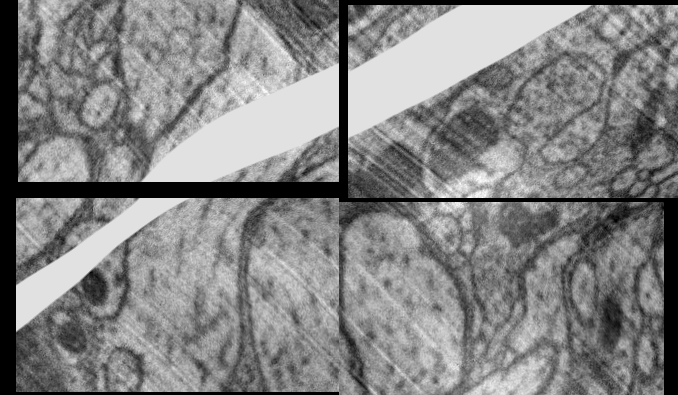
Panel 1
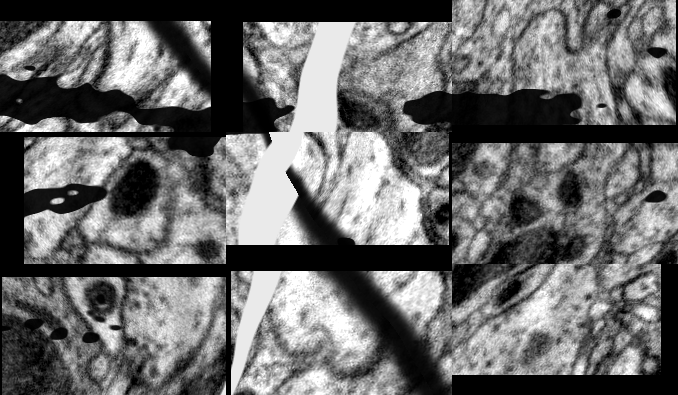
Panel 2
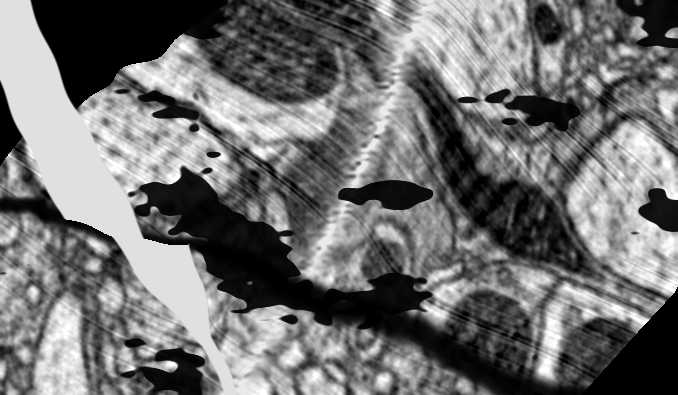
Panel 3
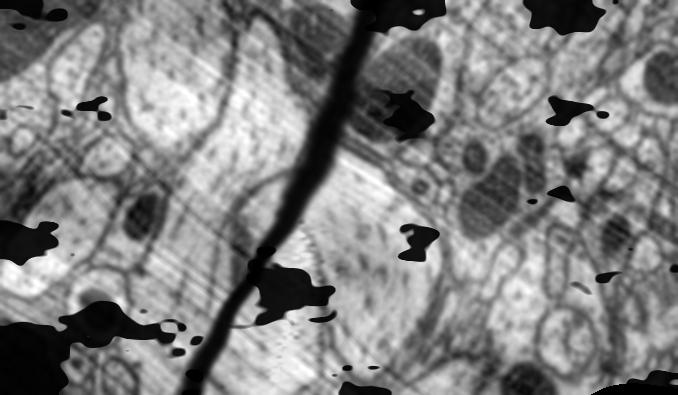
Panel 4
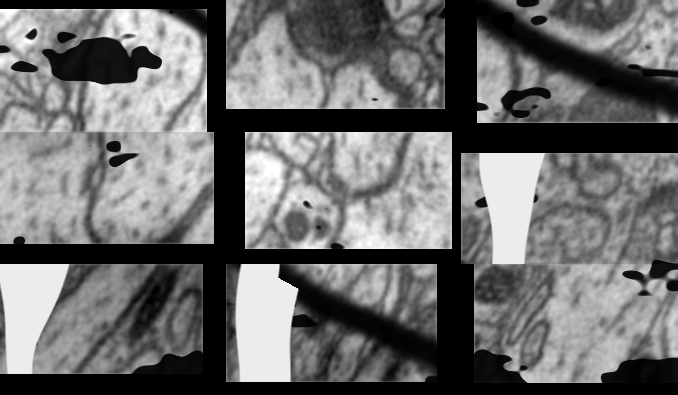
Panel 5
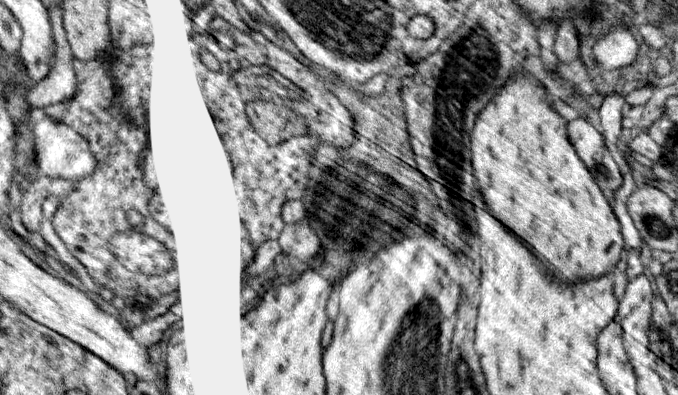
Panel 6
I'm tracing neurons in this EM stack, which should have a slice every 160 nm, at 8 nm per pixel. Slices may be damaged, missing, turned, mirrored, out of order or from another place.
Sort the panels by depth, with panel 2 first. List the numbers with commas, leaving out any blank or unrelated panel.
2, 4, 1, 5, 6, 3

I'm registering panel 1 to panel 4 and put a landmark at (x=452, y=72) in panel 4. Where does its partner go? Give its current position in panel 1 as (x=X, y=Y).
(x=517, y=129)

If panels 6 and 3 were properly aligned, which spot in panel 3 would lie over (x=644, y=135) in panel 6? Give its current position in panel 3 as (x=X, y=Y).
(x=600, y=29)

